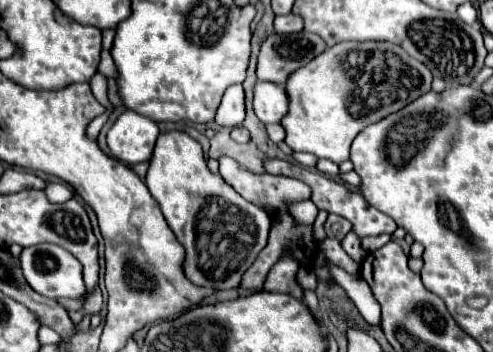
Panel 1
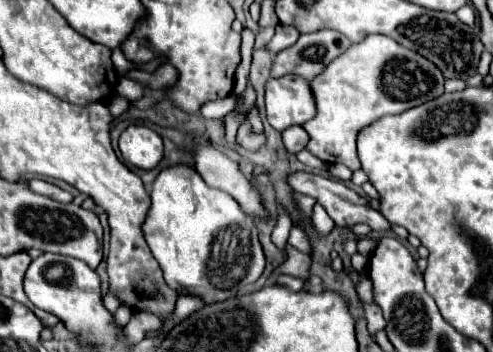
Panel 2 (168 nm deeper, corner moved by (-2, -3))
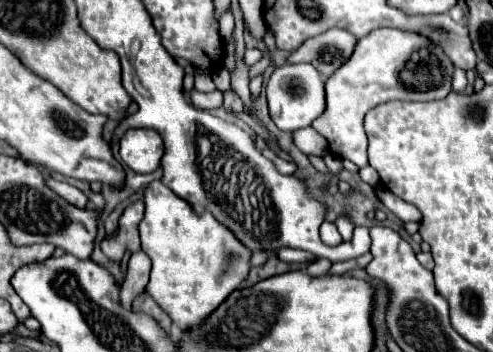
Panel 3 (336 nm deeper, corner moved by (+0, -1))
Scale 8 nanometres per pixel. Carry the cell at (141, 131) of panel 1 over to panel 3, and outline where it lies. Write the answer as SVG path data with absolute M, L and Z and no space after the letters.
M131 128L119 140L121 160L139 174L153 172L163 156L163 140L155 130Z

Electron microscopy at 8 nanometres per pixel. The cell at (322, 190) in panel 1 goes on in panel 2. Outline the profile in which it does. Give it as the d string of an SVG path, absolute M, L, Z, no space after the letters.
M297 172L289 176L289 184L295 192L305 194L305 196L313 196L325 210L327 214L333 218L333 222L337 226L355 226L359 222L367 222L375 232L387 232L391 230L391 224L383 218L383 214L379 210L375 210L367 198L359 196L357 192L353 192L351 188L347 188L343 182L339 180L329 180L323 176L315 176L315 174L307 174L307 172Z

